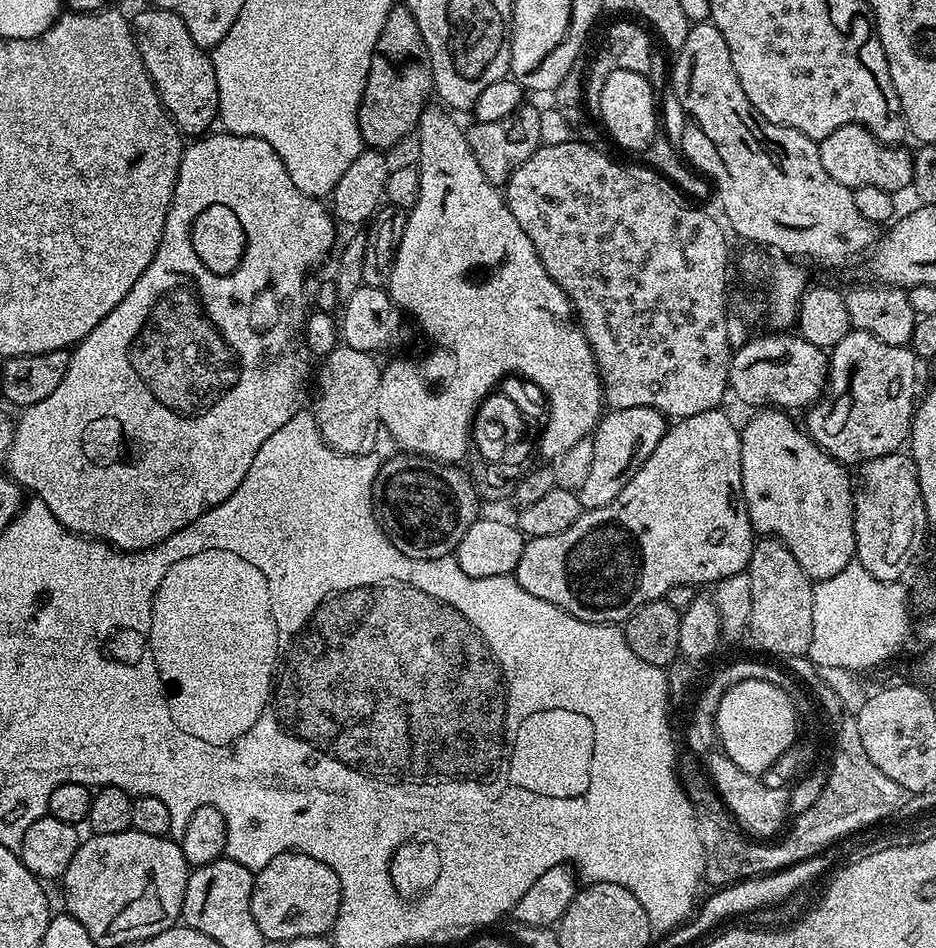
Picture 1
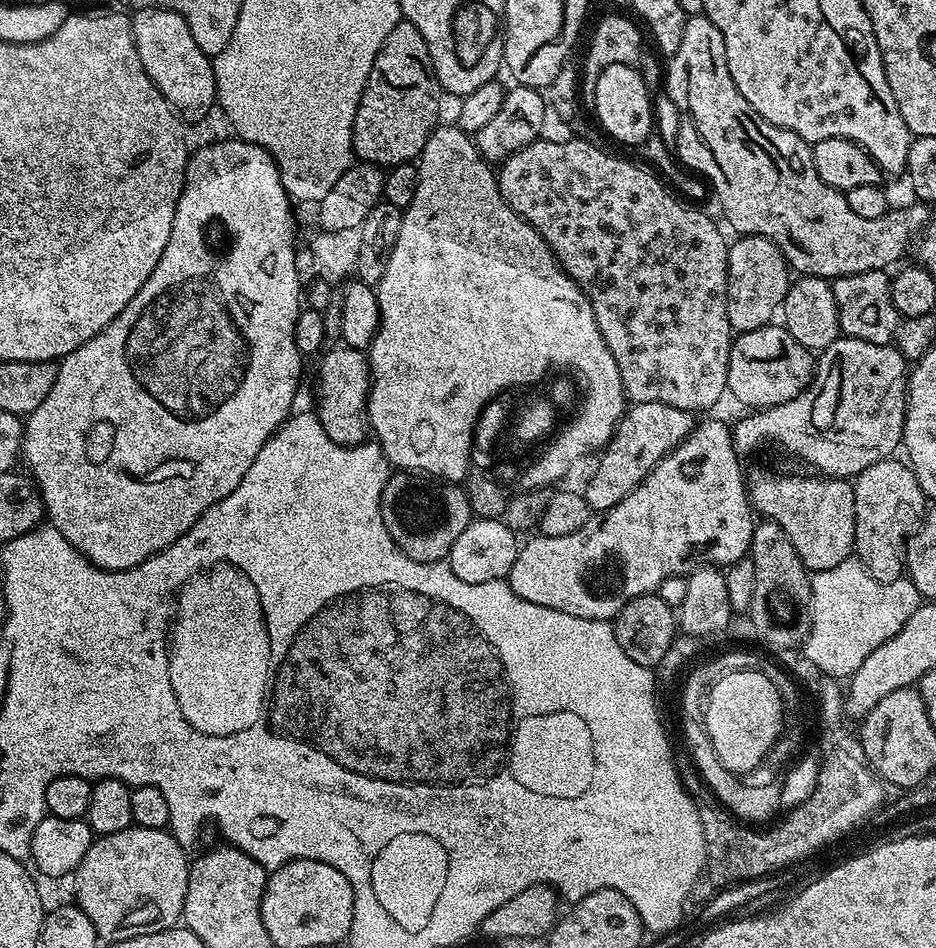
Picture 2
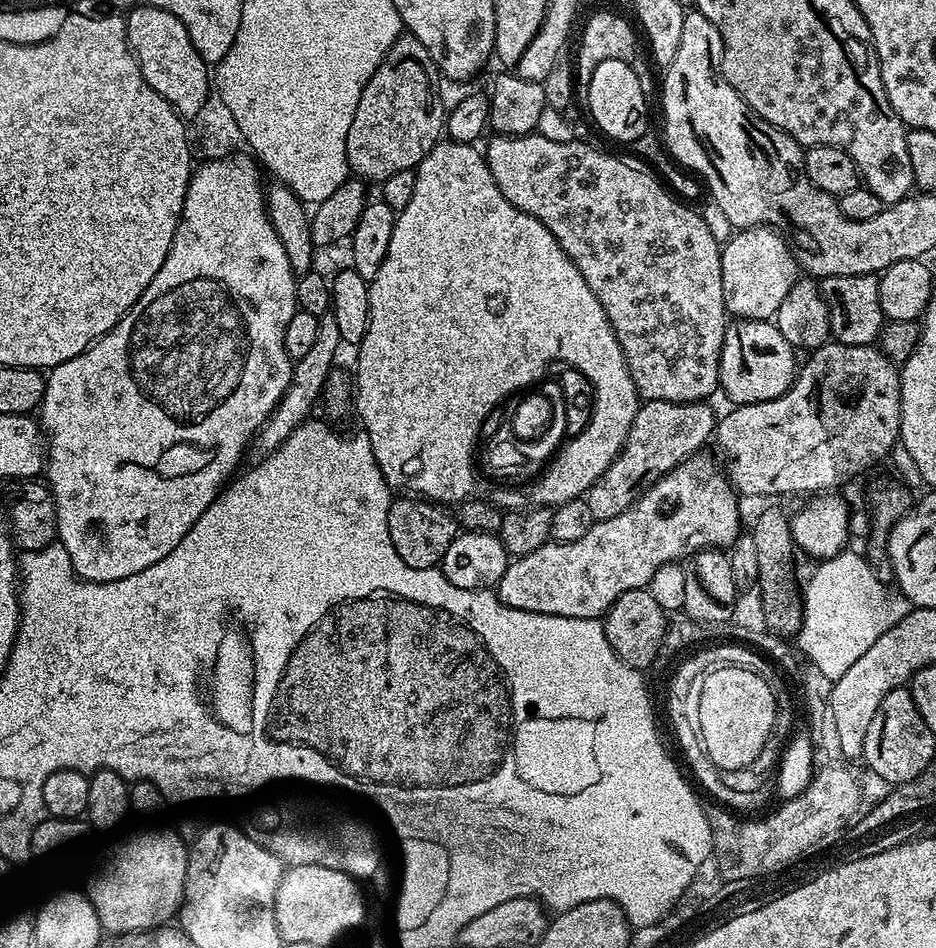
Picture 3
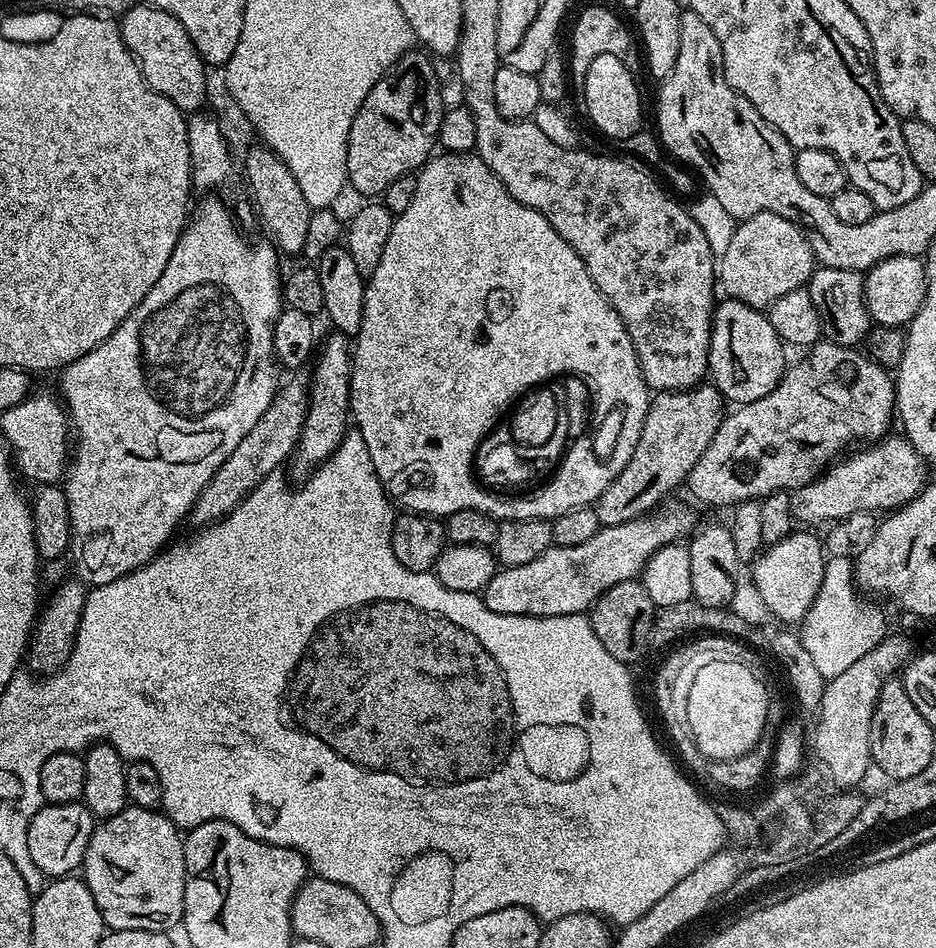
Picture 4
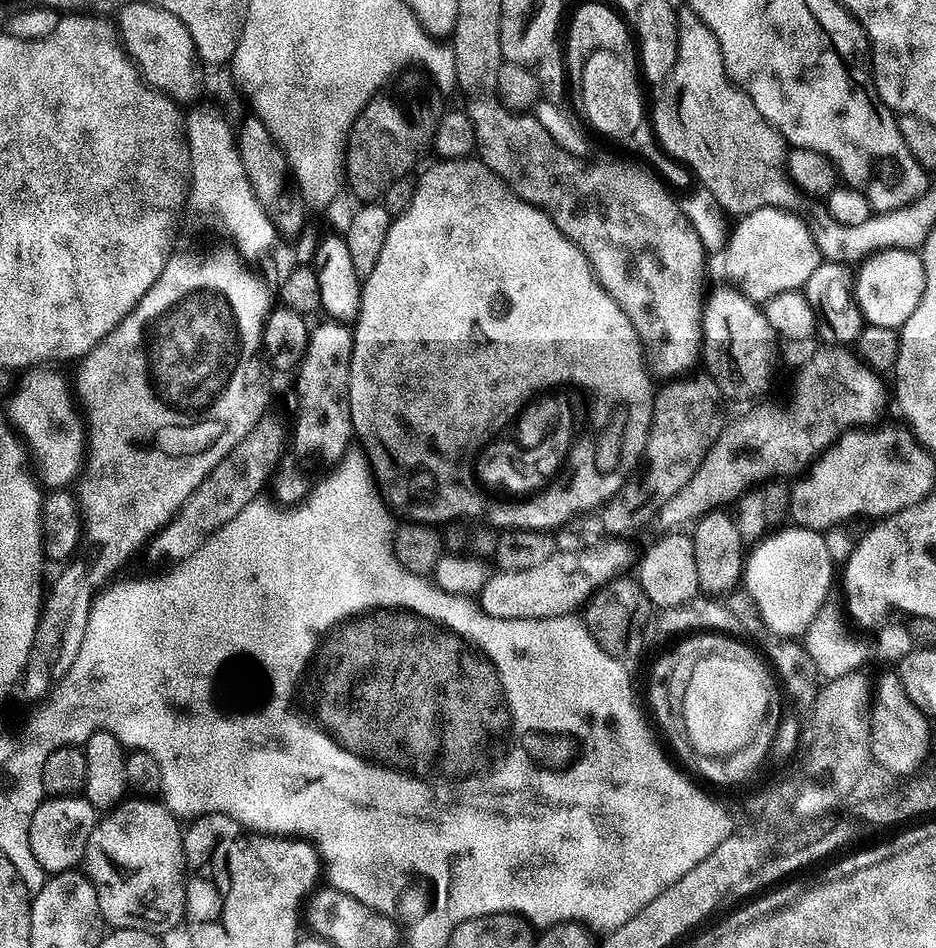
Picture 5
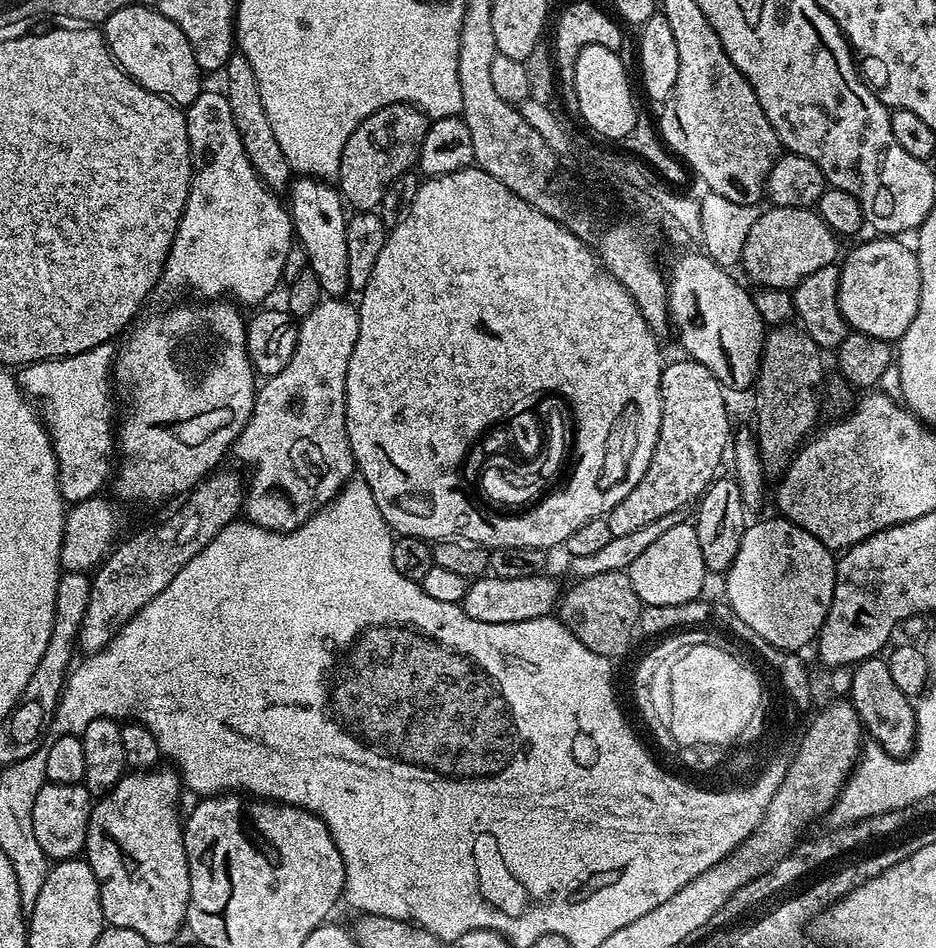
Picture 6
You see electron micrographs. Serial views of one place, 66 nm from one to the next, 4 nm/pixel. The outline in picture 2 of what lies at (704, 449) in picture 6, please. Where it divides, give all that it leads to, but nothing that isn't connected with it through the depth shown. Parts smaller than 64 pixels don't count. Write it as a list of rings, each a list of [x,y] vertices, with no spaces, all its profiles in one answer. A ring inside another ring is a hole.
[[[662,402],[632,404],[620,419],[620,424],[608,439],[606,447],[599,453],[600,461],[597,462],[588,485],[582,488],[589,509],[599,514],[618,506],[626,494],[633,492],[651,474],[652,468],[667,452],[676,449],[692,433],[693,427],[693,413],[686,410],[678,410]]]

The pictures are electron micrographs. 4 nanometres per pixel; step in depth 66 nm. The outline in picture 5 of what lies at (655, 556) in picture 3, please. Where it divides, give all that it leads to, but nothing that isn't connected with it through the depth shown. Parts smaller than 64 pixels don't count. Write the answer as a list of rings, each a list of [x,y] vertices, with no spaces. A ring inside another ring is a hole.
[[[601,546],[585,552],[556,551],[546,562],[530,570],[493,571],[478,594],[478,607],[490,618],[558,618],[573,615],[606,581],[621,575],[624,552]]]

